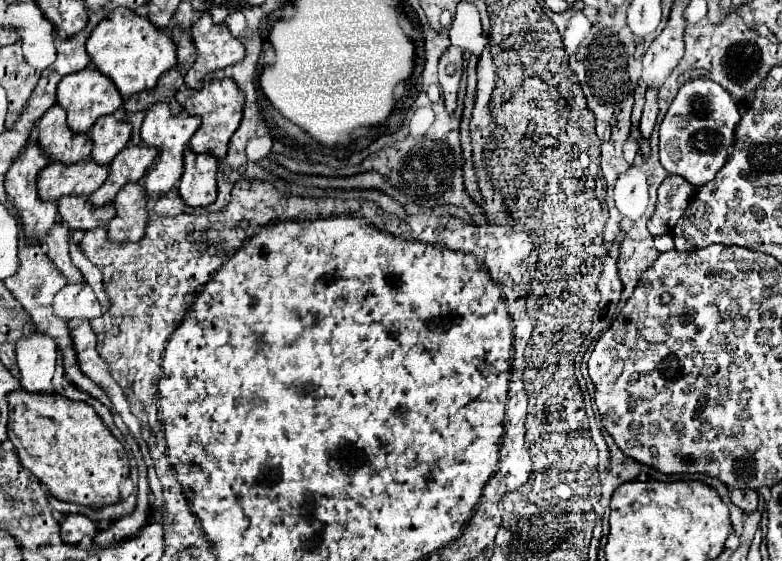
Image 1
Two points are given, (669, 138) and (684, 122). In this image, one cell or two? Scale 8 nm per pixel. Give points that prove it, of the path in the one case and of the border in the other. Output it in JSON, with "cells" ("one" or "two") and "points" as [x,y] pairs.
{"cells":"one","points":[[671,129]]}

